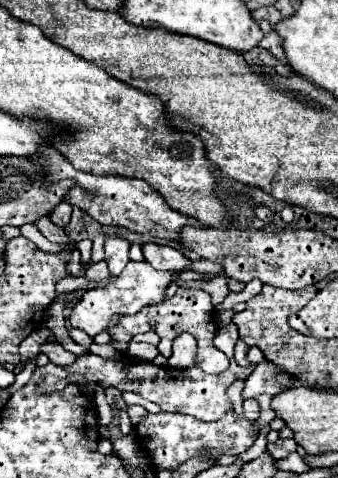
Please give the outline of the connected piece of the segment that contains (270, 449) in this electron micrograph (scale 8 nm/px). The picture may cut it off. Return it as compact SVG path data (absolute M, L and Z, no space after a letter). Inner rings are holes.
M290 438L290 440L278 440L278 442L274 442L274 444L268 444L266 446L266 452L272 456L272 458L276 458L276 460L280 460L280 458L286 458L288 454L292 454L292 452L296 452L296 442Z

